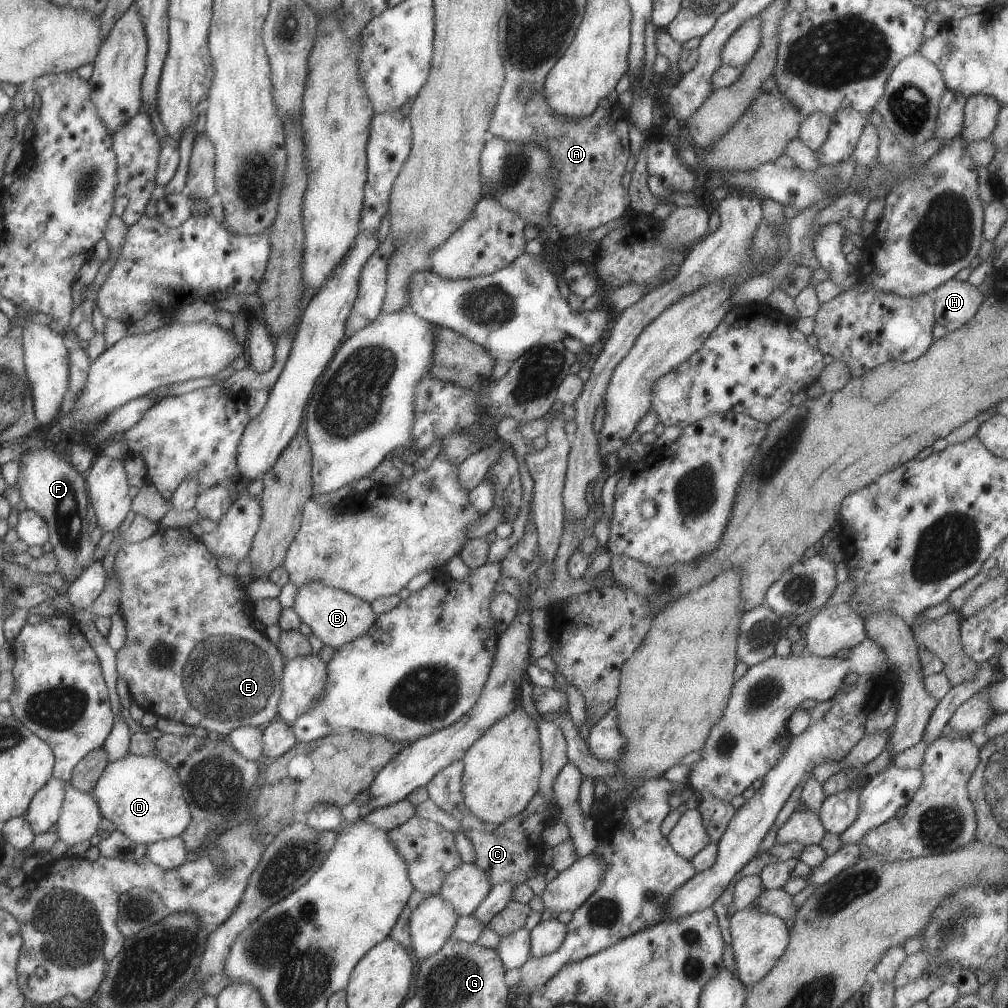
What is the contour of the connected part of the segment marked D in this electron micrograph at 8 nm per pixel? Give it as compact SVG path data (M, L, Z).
M127 754L105 765L91 795L101 816L115 824L117 831L129 840L148 845L179 837L189 826L192 818L182 790L177 772L165 761L154 756Z

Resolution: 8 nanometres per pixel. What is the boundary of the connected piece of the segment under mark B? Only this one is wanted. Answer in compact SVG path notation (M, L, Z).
M305 582L298 586L292 608L299 616L300 622L309 626L312 634L319 638L323 645L333 649L361 638L361 635L366 634L373 626L376 615L371 610L370 603L342 590L329 588L323 582Z

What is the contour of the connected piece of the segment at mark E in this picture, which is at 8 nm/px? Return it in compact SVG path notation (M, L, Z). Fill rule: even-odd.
M158 528L149 538L141 542L123 542L114 557L112 570L117 574L121 594L119 594L119 608L116 618L125 622L126 636L119 650L114 651L116 656L116 671L119 678L123 678L128 686L131 700L135 701L144 712L150 712L155 716L169 718L173 722L181 722L187 726L199 726L207 732L217 732L221 739L231 730L242 726L264 728L269 722L277 718L277 703L281 698L281 675L284 659L266 635L257 630L252 616L254 607L251 598L247 594L247 588L242 585L237 576L222 574L217 569L216 556L213 556L201 539L193 535L188 529L183 528Z

